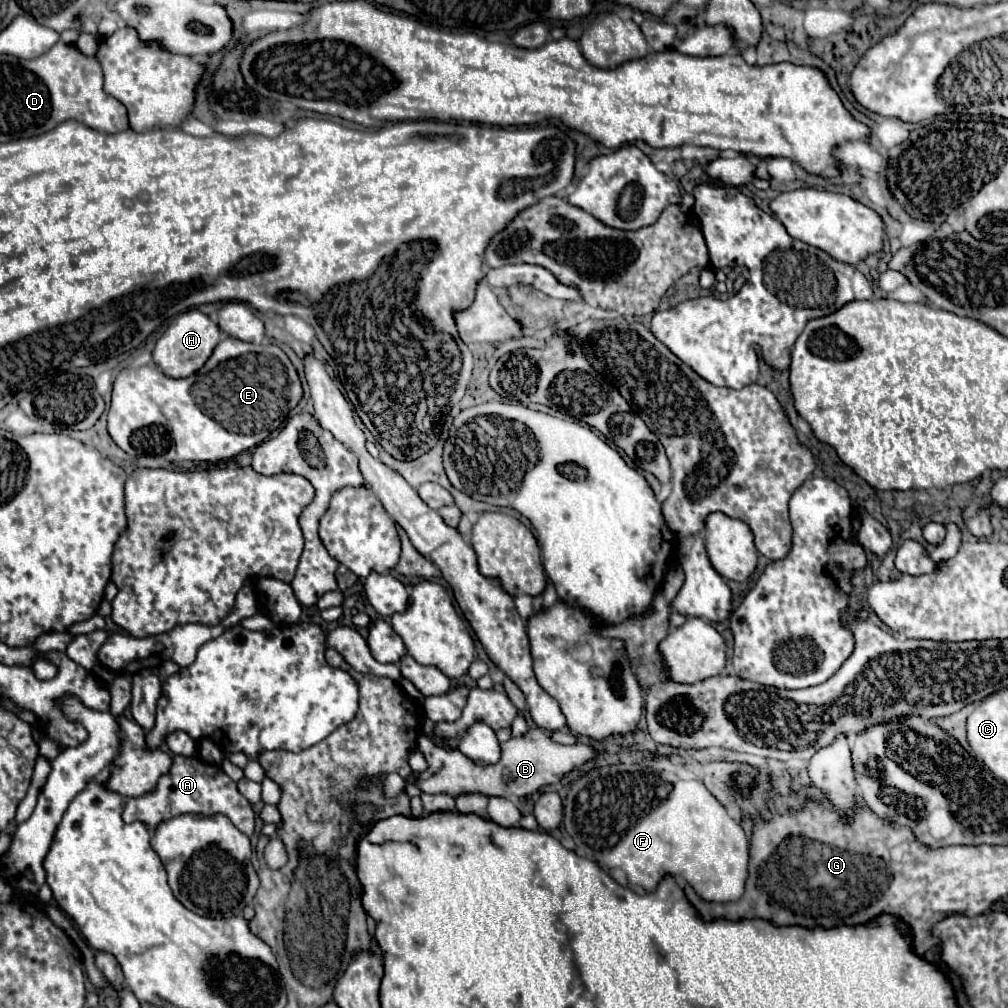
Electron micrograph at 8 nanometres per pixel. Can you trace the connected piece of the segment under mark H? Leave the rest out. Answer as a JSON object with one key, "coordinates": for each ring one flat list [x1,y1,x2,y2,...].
{"coordinates":[[191,309,191,311,185,311,175,317,175,321,169,325,169,329,163,333,163,337,157,341,157,345,153,349,153,359,155,359,157,367,163,373,167,373,169,377,175,377,175,379,189,377,191,373,195,373,203,367,203,363,213,353,219,339,221,339,221,329,217,327,217,323,213,323,205,313]]}

